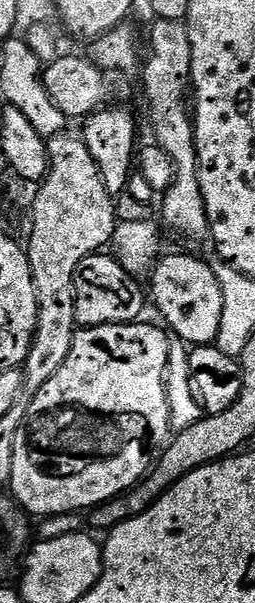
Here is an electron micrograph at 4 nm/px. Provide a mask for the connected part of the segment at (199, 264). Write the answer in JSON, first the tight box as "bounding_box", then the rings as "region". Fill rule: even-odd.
{"bounding_box":[150,254,222,346],"region":[[[188,254],[164,256],[155,263],[151,278],[150,298],[156,301],[161,316],[168,321],[167,329],[185,344],[207,346],[215,343],[222,324],[222,288],[207,261],[203,257],[191,258]]]}

